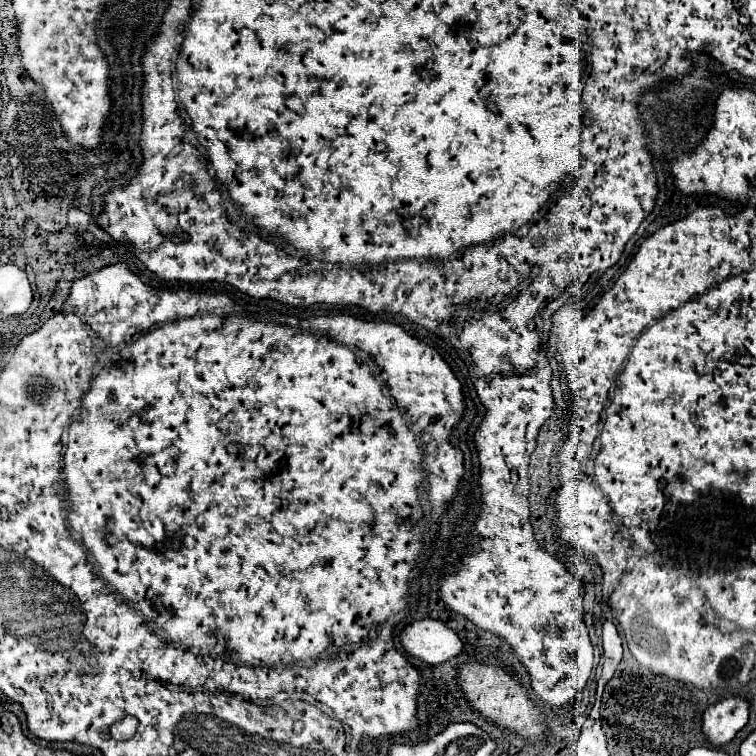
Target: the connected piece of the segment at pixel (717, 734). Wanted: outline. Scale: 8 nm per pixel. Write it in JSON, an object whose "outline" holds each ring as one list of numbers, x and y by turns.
{"outline":[[727,698,703,712,701,730,711,746,723,746,735,738,747,720,749,704,743,698]]}

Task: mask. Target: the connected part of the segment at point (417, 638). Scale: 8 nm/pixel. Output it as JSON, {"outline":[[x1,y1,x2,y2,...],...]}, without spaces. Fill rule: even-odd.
{"outline":[[431,618,417,620,407,626,401,634,401,644,411,656,427,664,443,664,459,656,465,648,463,640,457,636,455,630]]}

